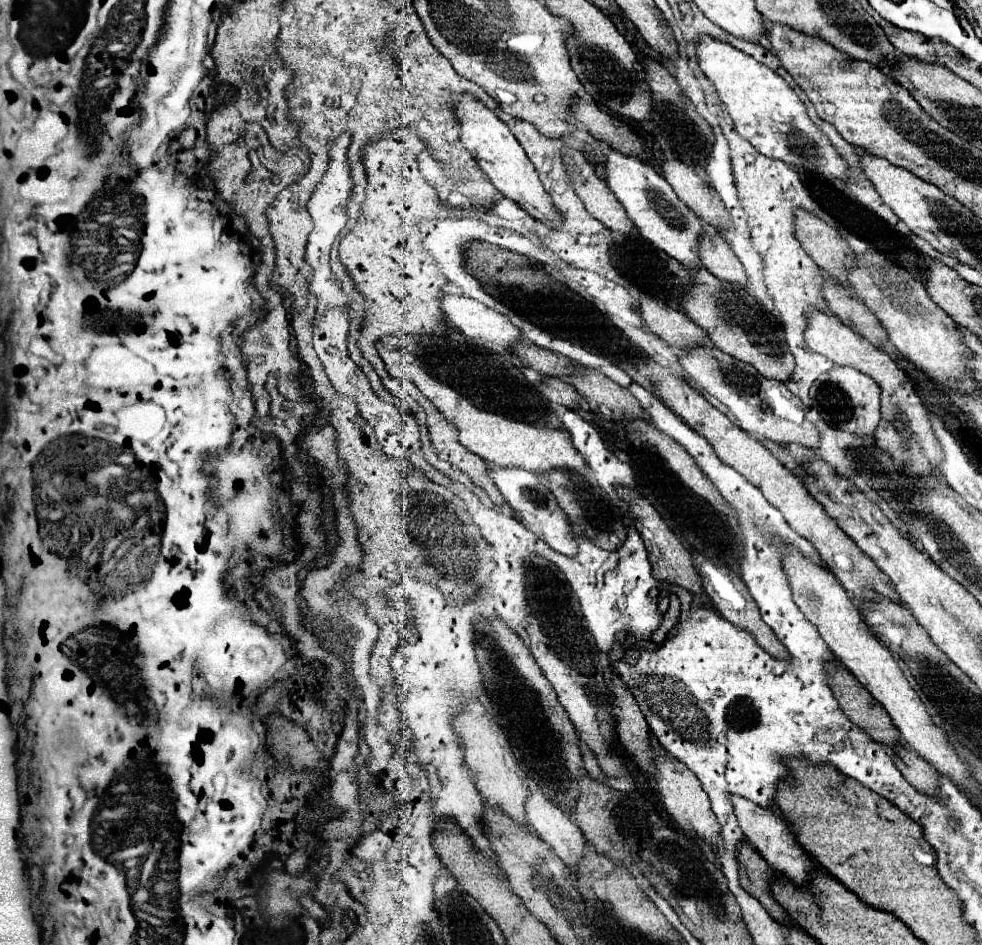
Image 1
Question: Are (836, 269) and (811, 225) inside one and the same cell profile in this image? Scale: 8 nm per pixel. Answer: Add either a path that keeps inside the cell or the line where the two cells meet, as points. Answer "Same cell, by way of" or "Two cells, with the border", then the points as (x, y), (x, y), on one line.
Same cell, by way of (837, 261)

